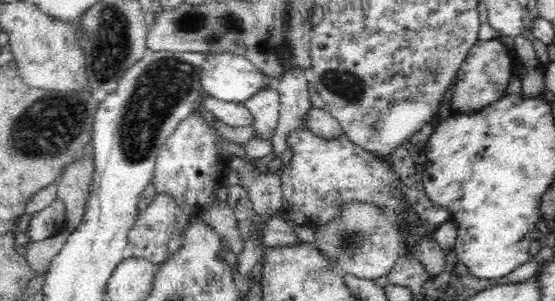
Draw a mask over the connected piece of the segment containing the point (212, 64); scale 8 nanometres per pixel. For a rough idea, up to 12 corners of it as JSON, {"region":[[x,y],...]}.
{"region":[[208,53],[202,94],[242,102],[270,79],[250,60]]}

